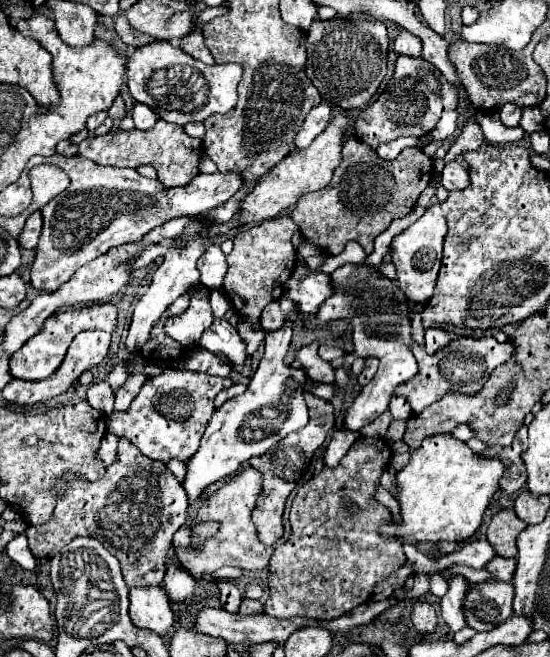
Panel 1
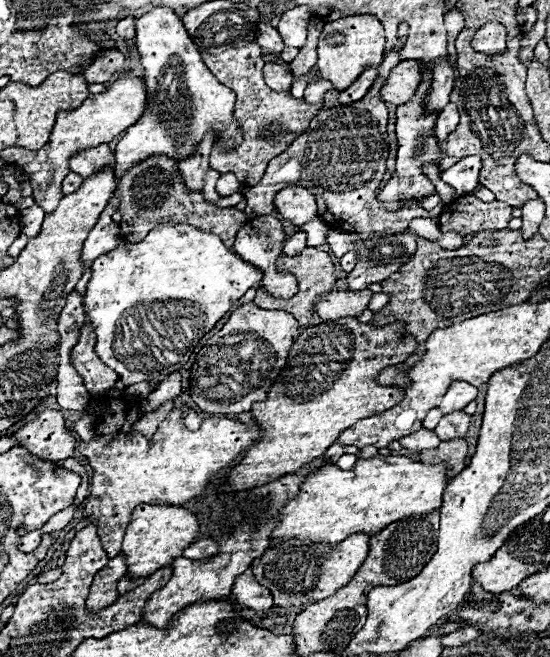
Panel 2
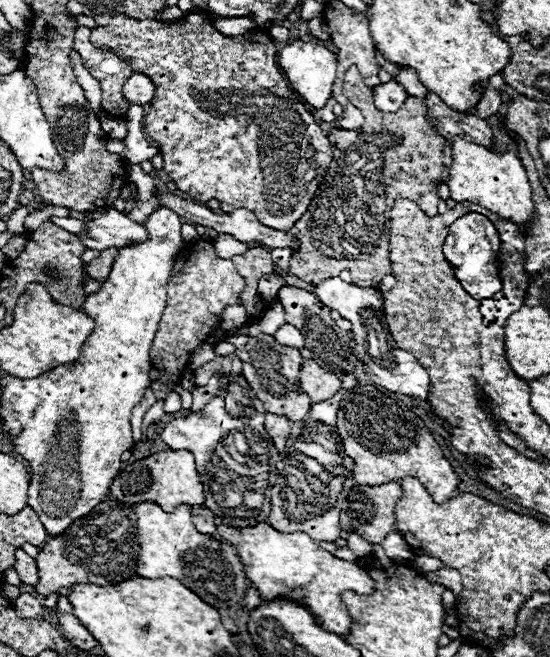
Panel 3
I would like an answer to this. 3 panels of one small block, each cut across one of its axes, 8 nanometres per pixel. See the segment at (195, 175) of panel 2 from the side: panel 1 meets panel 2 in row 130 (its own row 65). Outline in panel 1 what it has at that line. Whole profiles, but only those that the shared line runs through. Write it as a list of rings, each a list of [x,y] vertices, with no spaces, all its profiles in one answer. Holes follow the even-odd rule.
[[[192,30],[188,36],[184,36],[184,38],[180,40],[180,48],[182,48],[188,56],[192,56],[192,58],[208,64],[208,66],[214,64],[214,58],[208,54],[208,48],[204,46],[202,30]]]

